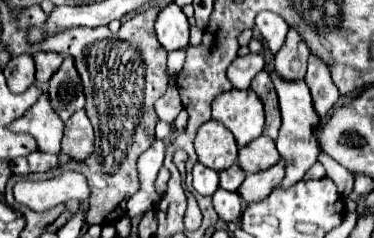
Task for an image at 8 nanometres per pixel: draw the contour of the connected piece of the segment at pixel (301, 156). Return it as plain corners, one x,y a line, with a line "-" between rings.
270,72
270,76
272,76
272,84
276,88
280,112
282,112
282,124
276,140
276,148
288,163
280,188
290,188
292,184
302,180
306,170
316,162
316,158
320,154
316,136
314,136
314,126
320,122
320,118
316,116
316,112
312,108
312,98
310,98
310,92
308,92
308,86
304,80
298,80
298,82
280,80
280,76
276,76
276,72

